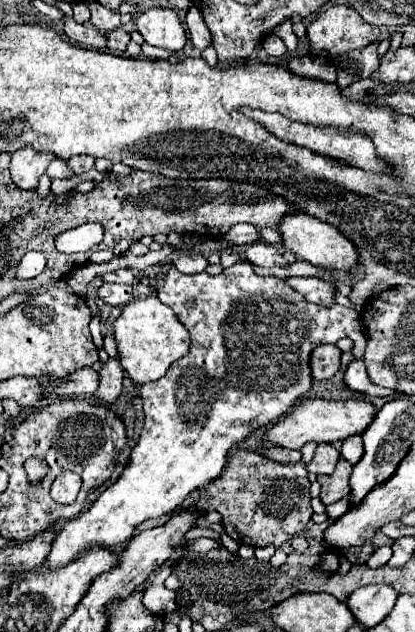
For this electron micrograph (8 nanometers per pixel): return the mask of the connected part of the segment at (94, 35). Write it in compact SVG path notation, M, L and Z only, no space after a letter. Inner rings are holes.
M64 18L64 32L74 44L82 48L106 50L106 36L90 24L78 24L74 18Z

